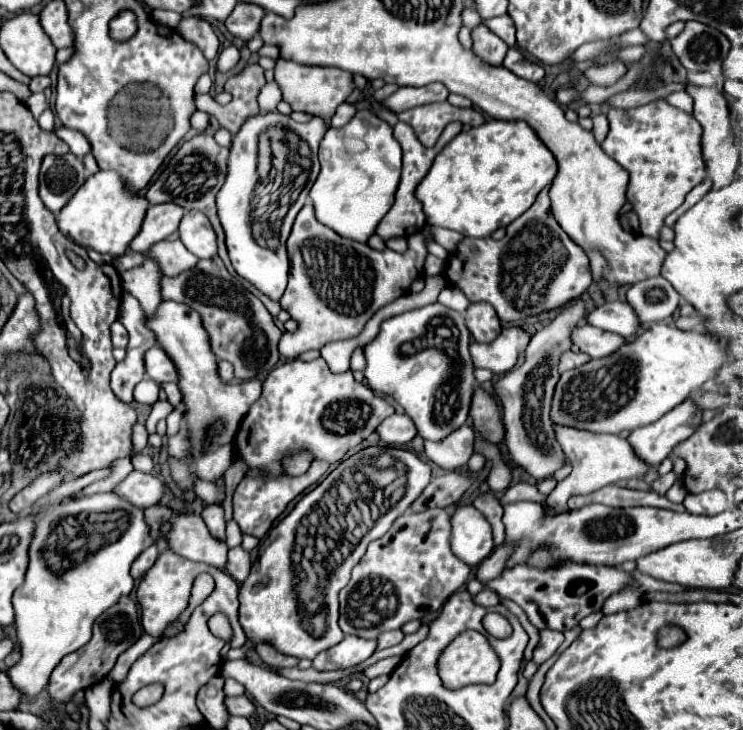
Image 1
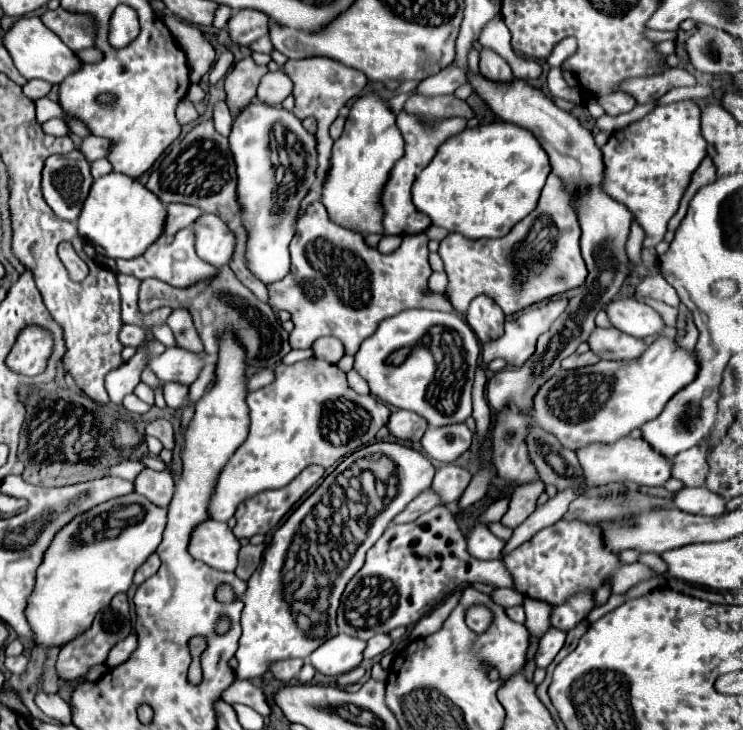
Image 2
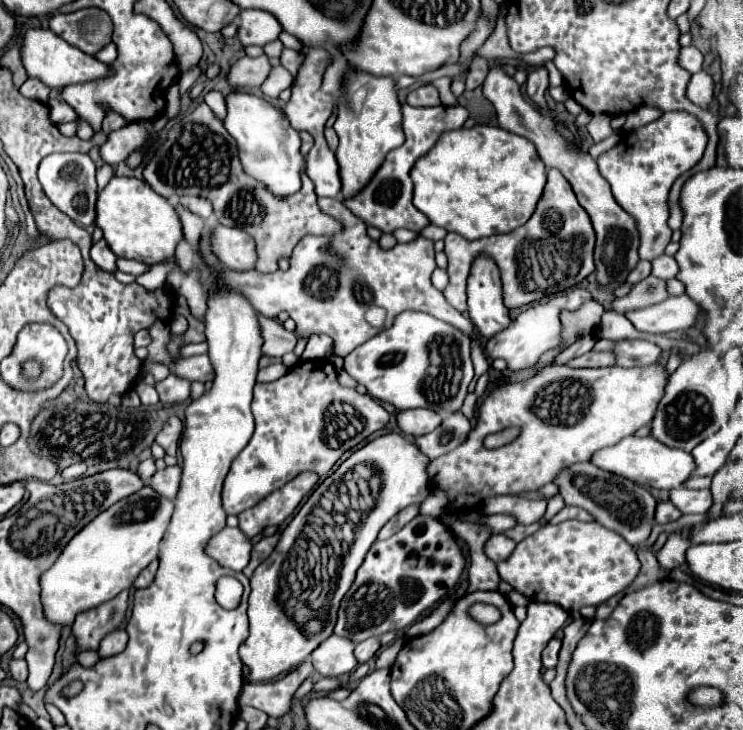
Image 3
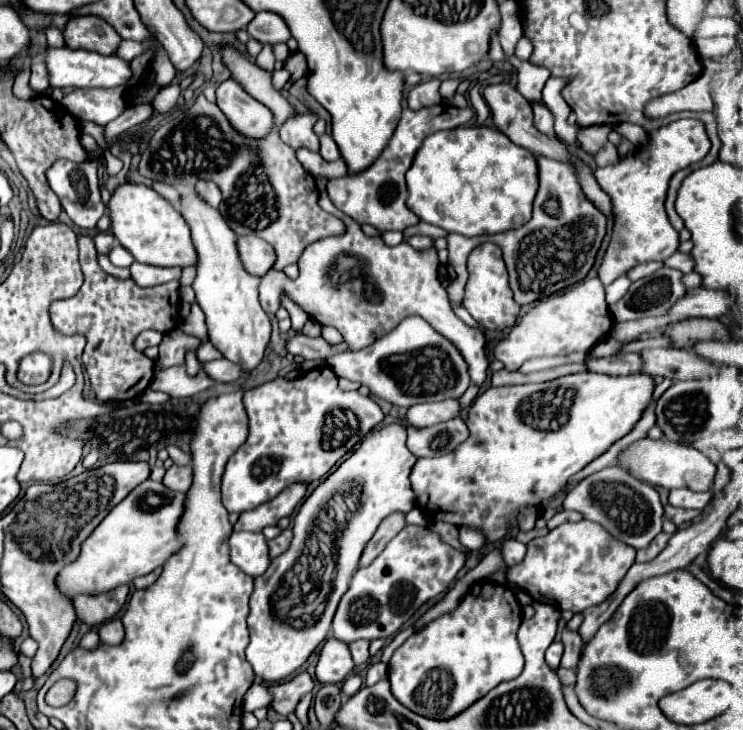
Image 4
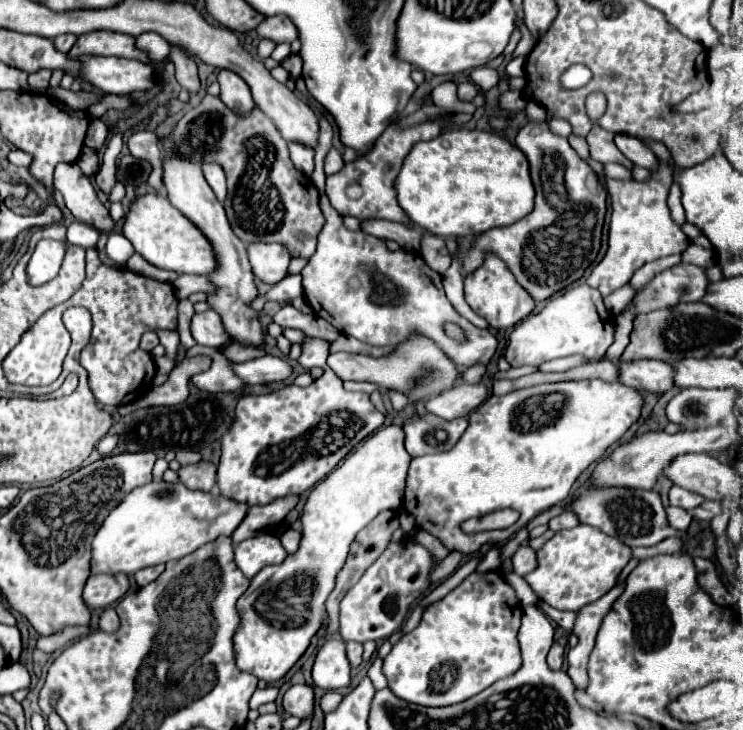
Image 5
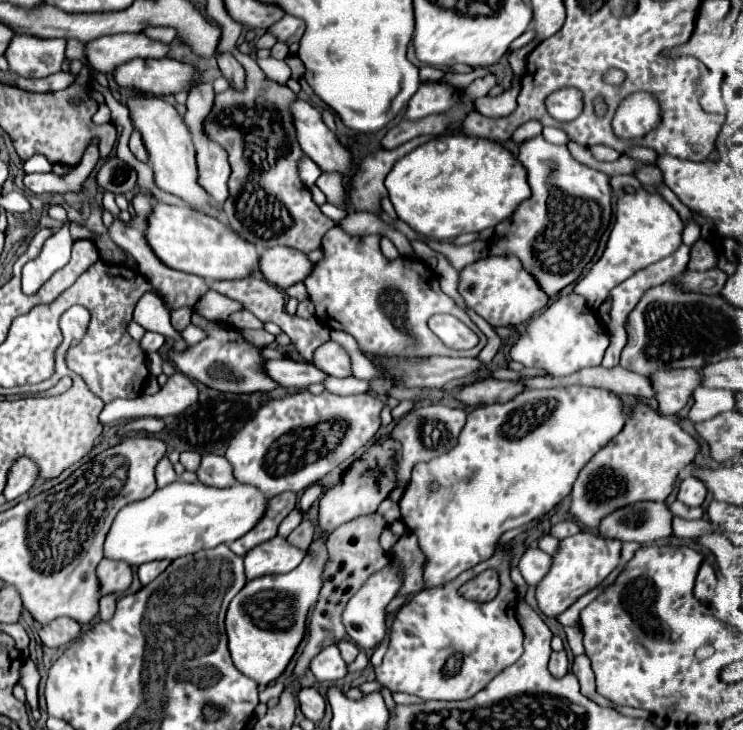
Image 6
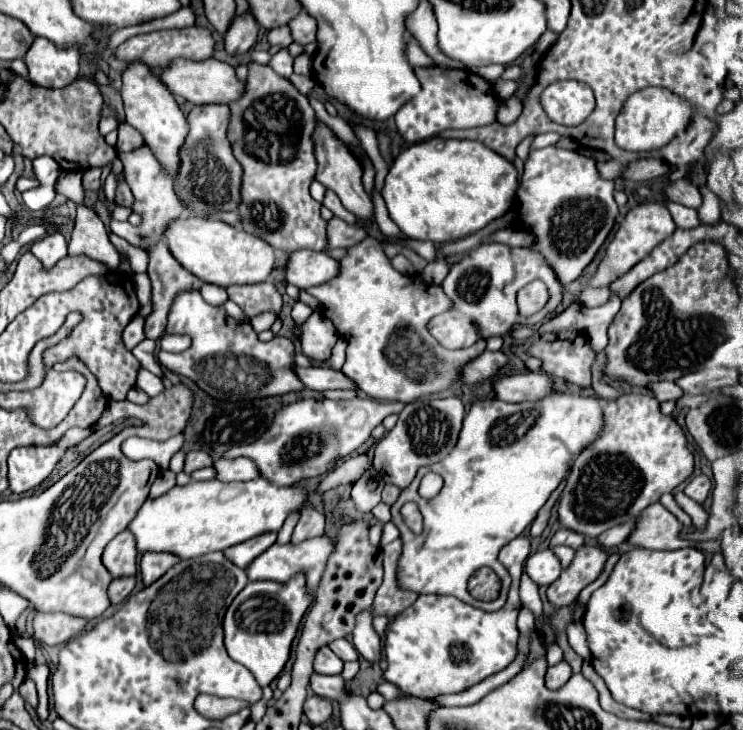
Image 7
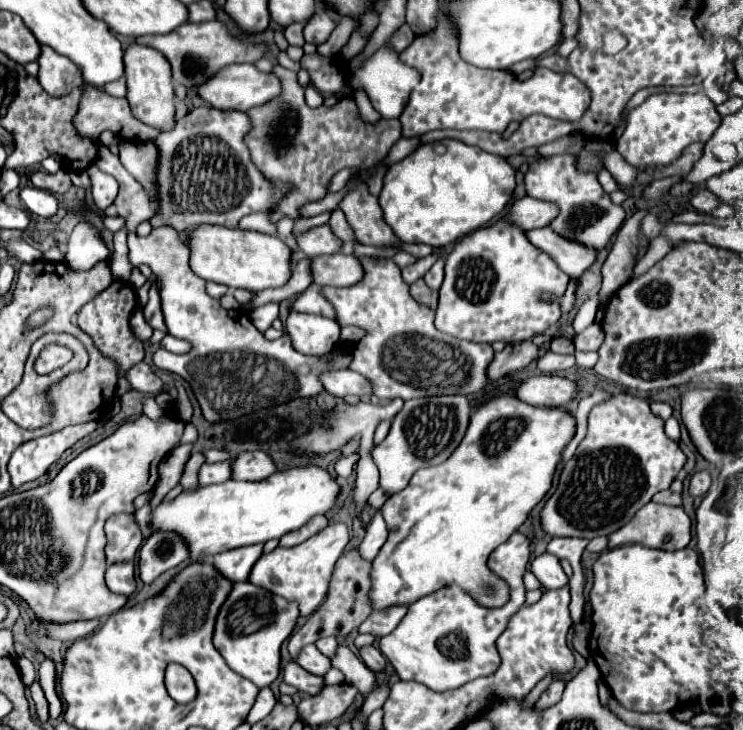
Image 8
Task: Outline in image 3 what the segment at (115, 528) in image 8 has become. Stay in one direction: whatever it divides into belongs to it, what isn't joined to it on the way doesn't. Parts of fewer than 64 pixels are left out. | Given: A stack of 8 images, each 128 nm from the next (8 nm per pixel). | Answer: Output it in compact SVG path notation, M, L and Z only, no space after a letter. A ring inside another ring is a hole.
M128 590L100 604L92 612L76 616L76 622L72 624L74 656L78 656L84 650L98 650L102 638L106 638L110 632L118 630L124 624L126 608L128 608Z

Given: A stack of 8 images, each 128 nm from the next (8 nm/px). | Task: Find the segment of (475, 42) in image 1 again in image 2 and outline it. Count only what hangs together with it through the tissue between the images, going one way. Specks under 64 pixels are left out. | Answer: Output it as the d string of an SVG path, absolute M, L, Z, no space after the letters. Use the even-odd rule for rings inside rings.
M482 48L480 50L480 74L490 78L490 80L512 80L512 70L508 68L508 64L502 60L502 56L498 56L492 48Z

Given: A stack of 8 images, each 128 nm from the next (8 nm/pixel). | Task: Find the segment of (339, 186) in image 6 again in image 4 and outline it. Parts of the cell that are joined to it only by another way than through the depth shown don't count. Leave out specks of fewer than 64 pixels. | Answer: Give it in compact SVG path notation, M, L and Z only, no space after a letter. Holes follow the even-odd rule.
M322 134L322 136L320 136L320 156L322 156L324 160L328 160L328 162L340 158L338 146L336 146L336 142L332 140L330 134Z

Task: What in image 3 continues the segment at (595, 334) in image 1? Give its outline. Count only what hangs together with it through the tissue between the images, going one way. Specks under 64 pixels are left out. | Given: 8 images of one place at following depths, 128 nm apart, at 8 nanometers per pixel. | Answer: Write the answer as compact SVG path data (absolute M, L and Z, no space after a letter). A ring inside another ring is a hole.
M618 340L612 348L616 356L616 364L630 368L642 364L654 364L660 360L660 348L646 340Z

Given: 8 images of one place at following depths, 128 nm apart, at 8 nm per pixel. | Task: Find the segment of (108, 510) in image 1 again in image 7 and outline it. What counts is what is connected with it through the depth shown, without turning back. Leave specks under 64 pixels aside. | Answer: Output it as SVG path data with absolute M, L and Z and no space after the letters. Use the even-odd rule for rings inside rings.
M264 478L236 484L218 480L190 482L186 486L174 486L154 500L146 500L128 524L128 530L134 534L140 554L170 552L182 560L198 558L208 552L226 550L264 532L278 532L286 516L300 510L304 500L306 494L302 488L280 488Z

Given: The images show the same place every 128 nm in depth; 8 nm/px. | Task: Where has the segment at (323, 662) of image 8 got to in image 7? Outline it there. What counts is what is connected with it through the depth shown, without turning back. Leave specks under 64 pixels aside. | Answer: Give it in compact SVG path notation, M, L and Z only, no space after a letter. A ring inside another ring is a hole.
M320 648L320 652L314 658L314 672L318 674L340 674L342 672L344 662L328 648Z

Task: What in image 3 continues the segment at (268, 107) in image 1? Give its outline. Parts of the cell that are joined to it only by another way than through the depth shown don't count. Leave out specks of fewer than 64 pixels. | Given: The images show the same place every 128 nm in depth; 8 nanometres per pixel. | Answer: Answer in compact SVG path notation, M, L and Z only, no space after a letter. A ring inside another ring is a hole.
M276 66L276 68L272 68L270 76L264 80L264 84L260 86L260 90L262 90L264 96L276 100L282 90L286 90L286 88L292 86L292 80L294 80L294 78L292 78L292 74L290 74L288 70Z

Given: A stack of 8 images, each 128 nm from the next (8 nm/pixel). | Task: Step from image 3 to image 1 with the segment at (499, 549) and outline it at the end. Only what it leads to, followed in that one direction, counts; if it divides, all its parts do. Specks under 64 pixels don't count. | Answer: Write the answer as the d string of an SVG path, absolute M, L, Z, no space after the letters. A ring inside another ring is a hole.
M460 504L450 516L452 536L450 548L454 556L470 566L478 566L494 550L492 530L488 520L474 506Z

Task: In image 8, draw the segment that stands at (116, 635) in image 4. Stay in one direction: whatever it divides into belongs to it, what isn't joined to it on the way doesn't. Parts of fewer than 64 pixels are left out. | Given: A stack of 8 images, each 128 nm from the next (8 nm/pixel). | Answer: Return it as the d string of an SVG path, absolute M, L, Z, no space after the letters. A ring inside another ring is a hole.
M112 564L106 570L106 586L114 594L124 594L130 596L136 590L136 580L134 580L134 566L128 564Z

